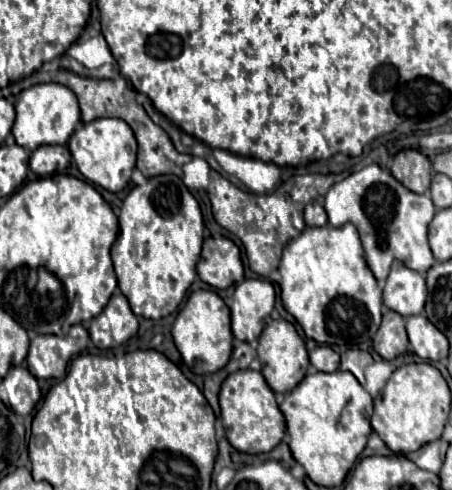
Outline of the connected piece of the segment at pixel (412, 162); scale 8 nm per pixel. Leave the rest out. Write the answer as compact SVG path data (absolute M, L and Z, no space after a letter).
M415 149L399 151L393 157L391 173L399 183L403 183L413 193L425 193L429 189L431 163L423 153L415 151Z

